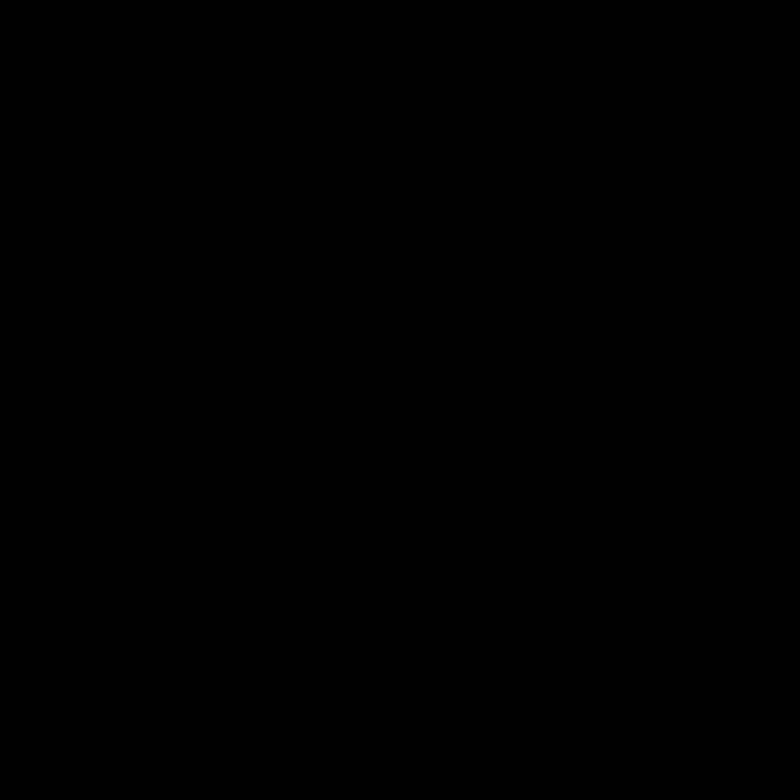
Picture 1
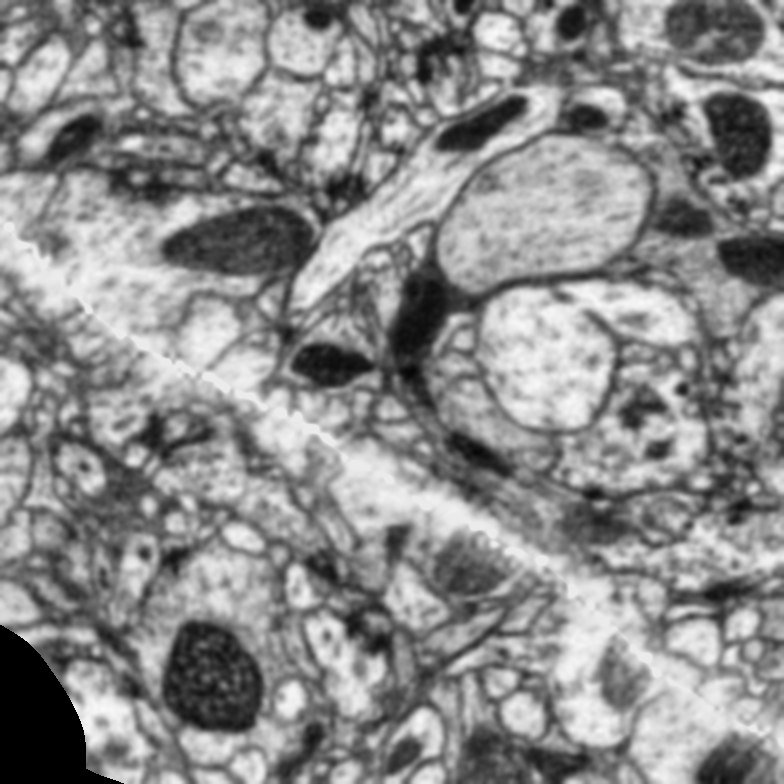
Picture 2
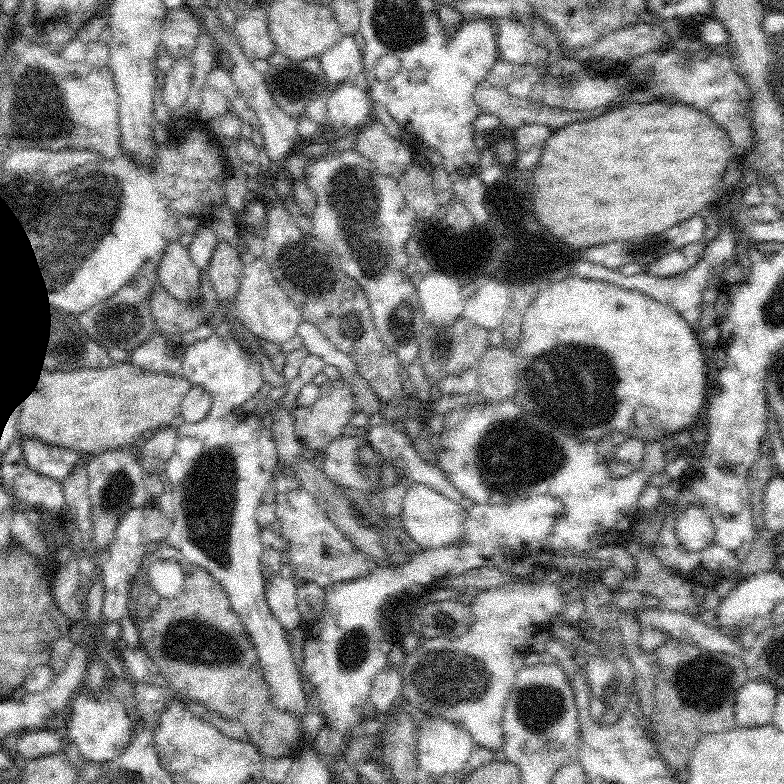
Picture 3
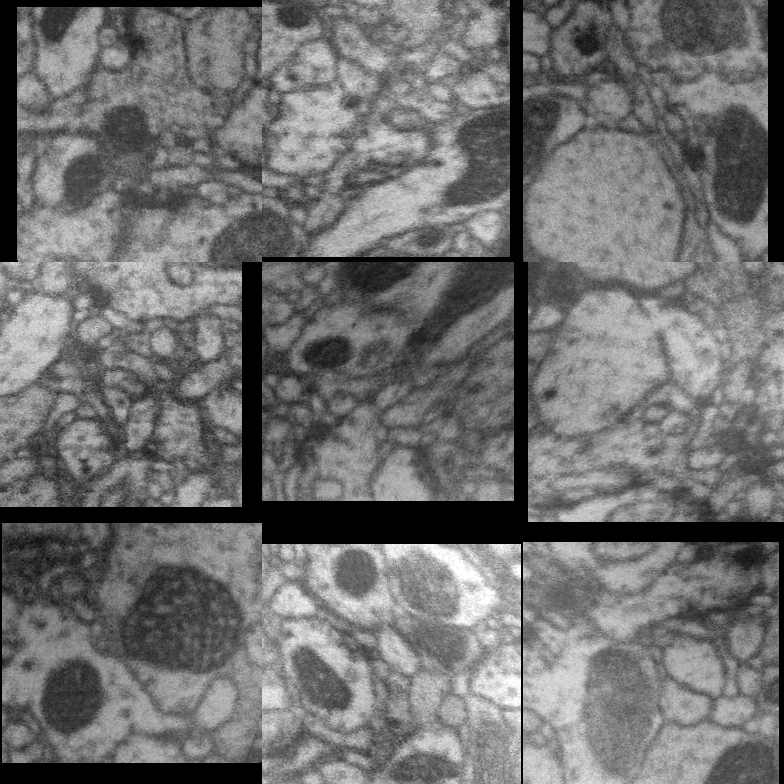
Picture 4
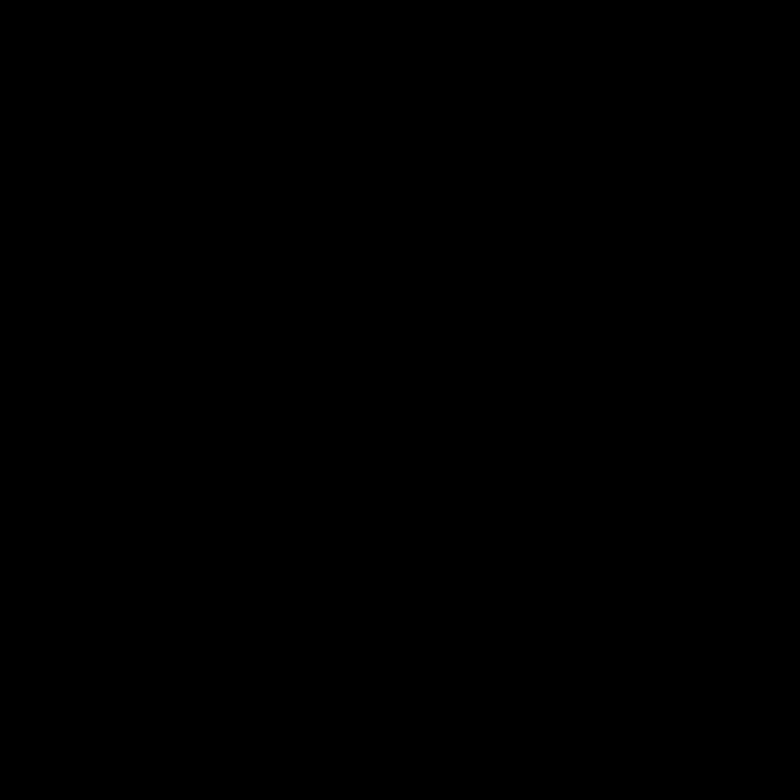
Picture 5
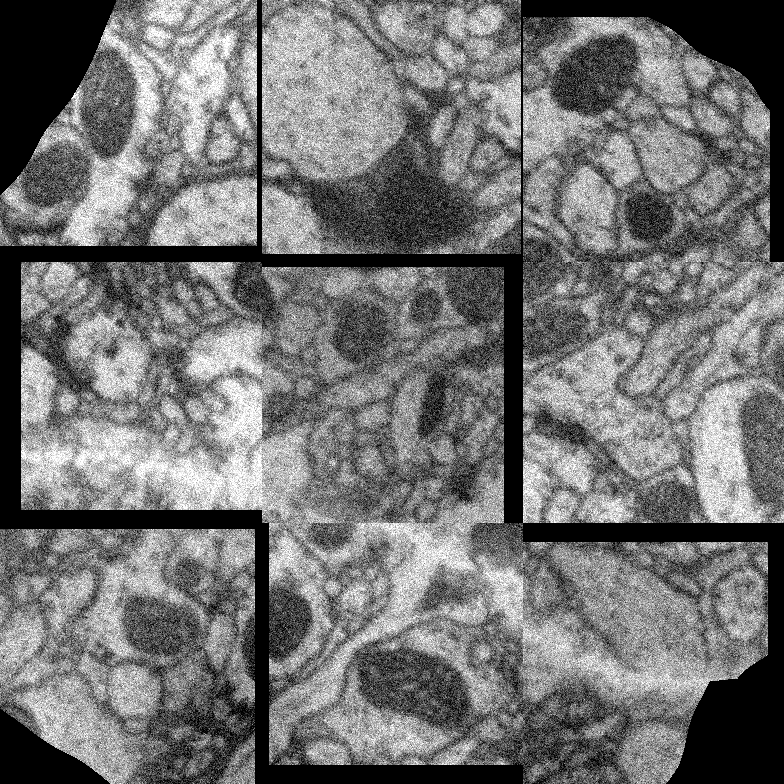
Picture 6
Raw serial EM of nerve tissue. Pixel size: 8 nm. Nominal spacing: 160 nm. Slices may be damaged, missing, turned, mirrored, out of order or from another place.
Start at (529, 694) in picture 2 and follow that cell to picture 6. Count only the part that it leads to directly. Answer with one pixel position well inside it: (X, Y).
(24, 634)

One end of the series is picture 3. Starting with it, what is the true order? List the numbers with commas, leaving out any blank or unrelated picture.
3, 6, 4, 2

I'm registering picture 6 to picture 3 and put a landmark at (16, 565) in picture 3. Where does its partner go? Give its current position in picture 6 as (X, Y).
(598, 763)

